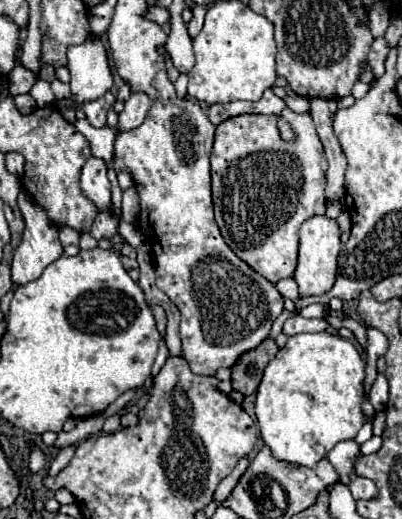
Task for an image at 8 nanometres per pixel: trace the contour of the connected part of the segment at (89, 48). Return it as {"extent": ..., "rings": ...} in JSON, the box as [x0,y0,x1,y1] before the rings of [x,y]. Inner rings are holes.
{"extent":[57,34,113,106],"rings":[[[89,34],[83,44],[67,50],[67,70],[71,72],[71,100],[61,100],[57,106],[75,106],[81,102],[97,100],[113,86],[107,52],[101,38]]]}

